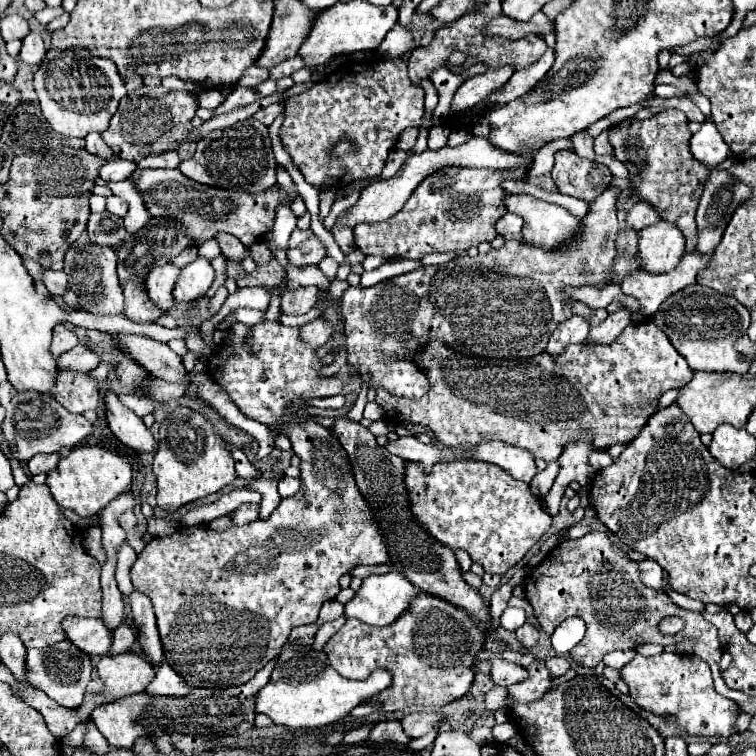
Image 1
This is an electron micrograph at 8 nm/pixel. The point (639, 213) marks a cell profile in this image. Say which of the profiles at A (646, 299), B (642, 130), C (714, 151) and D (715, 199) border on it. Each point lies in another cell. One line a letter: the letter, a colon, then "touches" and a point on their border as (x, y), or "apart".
A: apart
B: touches (652, 206)
C: apart
D: apart

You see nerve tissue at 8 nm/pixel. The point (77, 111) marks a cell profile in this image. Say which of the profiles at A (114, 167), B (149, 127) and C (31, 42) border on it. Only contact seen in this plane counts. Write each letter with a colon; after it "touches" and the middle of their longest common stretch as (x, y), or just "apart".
A: apart
B: touches (114, 113)
C: touches (42, 59)

